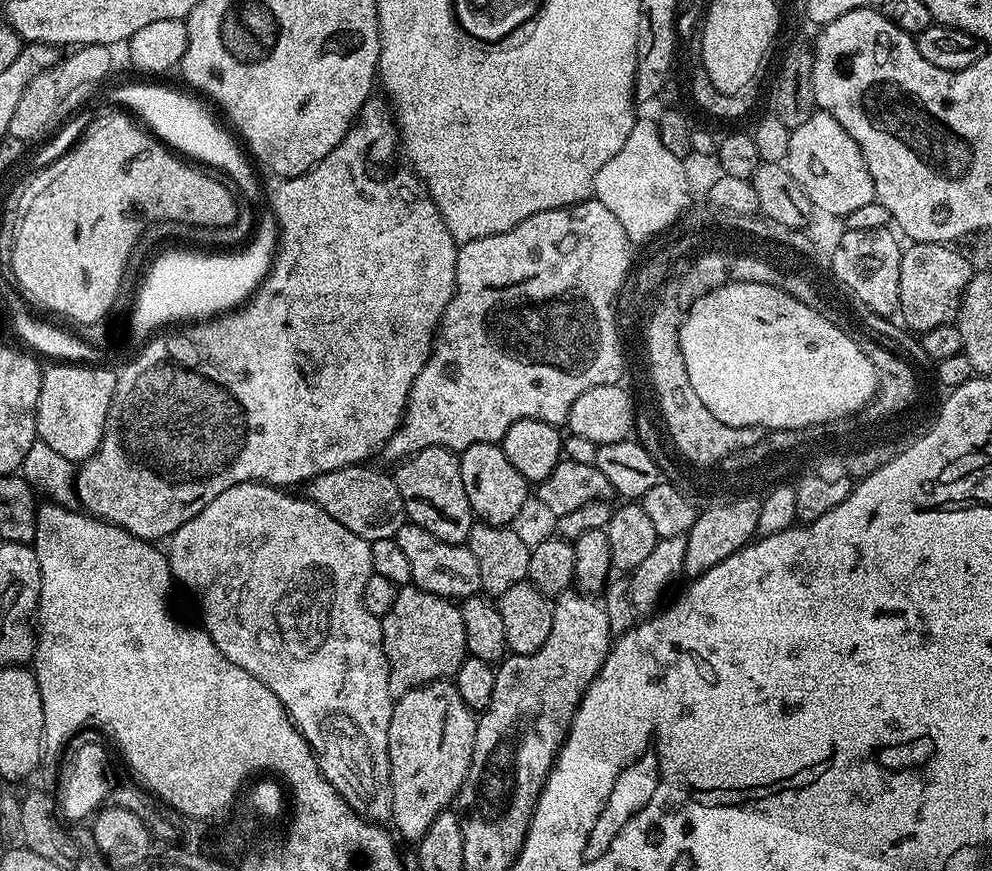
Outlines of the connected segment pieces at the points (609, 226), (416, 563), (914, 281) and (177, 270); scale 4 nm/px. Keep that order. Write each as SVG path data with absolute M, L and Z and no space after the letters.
M595 198L565 208L542 210L502 234L474 238L459 245L456 249L456 293L452 295L442 314L432 352L428 355L426 366L422 366L418 378L414 378L404 416L400 419L396 433L384 445L383 455L388 455L392 462L399 462L405 456L412 456L418 450L427 448L448 448L459 454L475 444L500 444L506 430L510 430L514 422L523 420L541 420L547 424L564 426L568 423L570 406L574 406L574 401L581 394L586 394L586 390L603 384L620 384L624 376L624 348L620 345L620 332L616 329L618 312L615 307L612 309L612 299L615 301L621 295L624 281L629 277L634 264L632 251L633 245L626 230L622 230L622 222L618 222L618 218L614 218L614 214L610 214L610 210L606 210L606 206L602 206L602 202Z
M411 522L403 524L394 538L410 562L412 583L417 588L457 602L463 602L481 591L478 558L470 554L467 543L442 542L442 538L434 538L434 534Z
M912 242L909 243L907 247L903 249L903 251L901 251L900 269L898 270L898 278L900 279L898 282L898 290L900 291L900 311L898 316L899 319L904 319L902 324L905 329L907 329L907 327L913 328L913 330L916 331L916 334L923 334L925 332L929 332L930 330L934 330L934 326L946 326L947 324L955 321L956 315L958 315L960 312L960 300L962 297L964 297L964 287L967 286L969 280L971 280L974 275L974 267L972 268L971 262L968 261L958 249L959 247L951 244L917 244Z
M261 215L257 219L253 236L241 248L223 252L197 252L184 248L170 248L161 251L158 254L161 255L153 260L134 302L130 316L131 338L138 342L137 344L142 344L161 328L173 324L209 320L213 316L221 315L242 305L249 296L255 293L267 276L279 244L279 228L275 217L267 215L264 217Z

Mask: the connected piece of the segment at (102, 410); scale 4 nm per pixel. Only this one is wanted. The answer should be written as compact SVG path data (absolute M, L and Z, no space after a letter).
M60 362L47 369L36 407L36 435L71 462L89 460L100 449L110 402L114 398L117 373L101 366Z

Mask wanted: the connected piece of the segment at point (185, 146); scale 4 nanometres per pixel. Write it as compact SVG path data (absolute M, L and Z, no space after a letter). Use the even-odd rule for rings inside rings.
M132 84L122 87L119 101L126 107L132 104L133 107L140 108L140 111L144 112L144 116L152 121L154 126L152 132L164 133L166 138L164 144L169 149L175 150L185 157L193 156L193 158L188 158L193 161L201 160L201 162L196 161L201 165L213 164L214 167L221 168L225 172L223 175L237 189L240 187L242 191L249 192L252 196L259 194L260 184L256 181L251 166L248 165L249 157L242 151L241 145L235 139L232 141L220 129L219 122L194 97L187 96L184 92L175 92L172 88L163 88L160 84ZM239 147L242 153L240 153Z

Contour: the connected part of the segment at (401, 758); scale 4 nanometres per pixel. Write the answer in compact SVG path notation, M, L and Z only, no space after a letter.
M451 679L435 680L429 684L423 684L420 688L402 694L393 703L388 731L390 798L392 799L390 824L398 836L398 831L400 831L401 841L404 839L418 842L422 834L430 830L430 822L434 822L438 814L446 811L451 805L448 804L451 800L453 803L459 797L460 787L464 785L464 779L472 761L477 719L477 713L466 706L462 694L458 694L455 683Z

